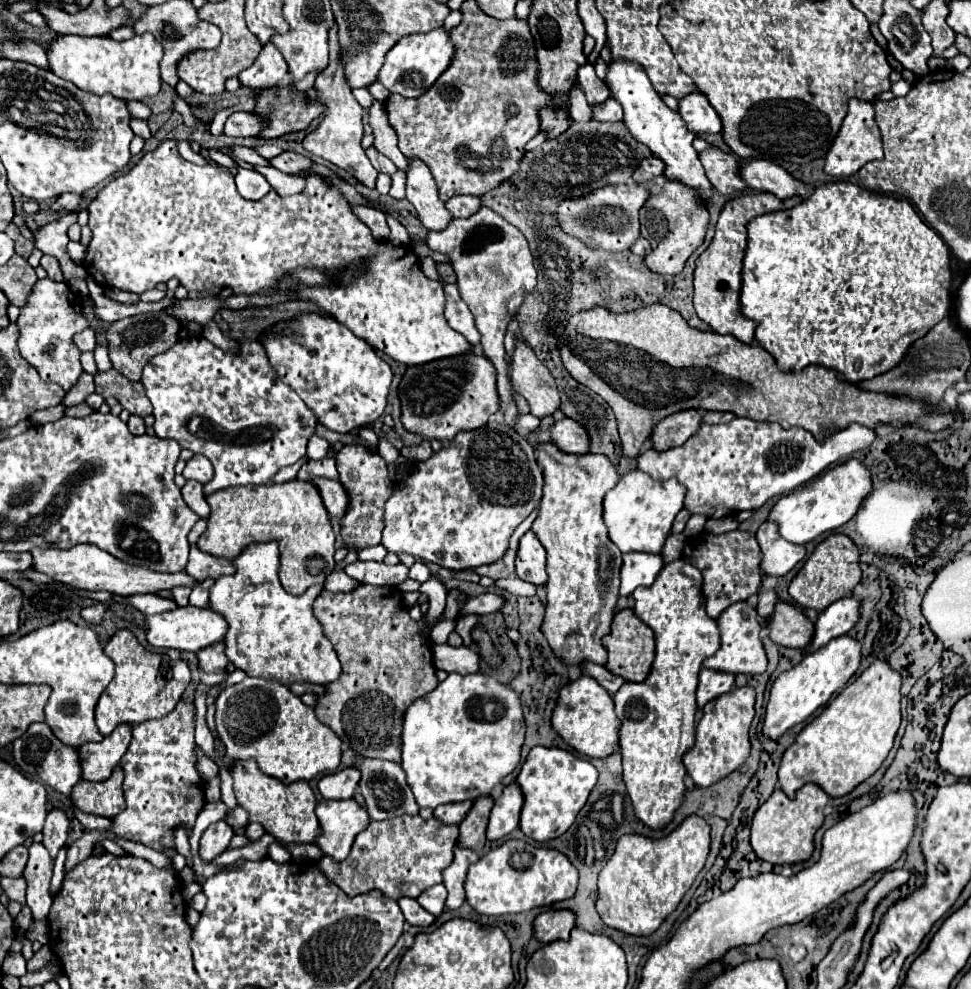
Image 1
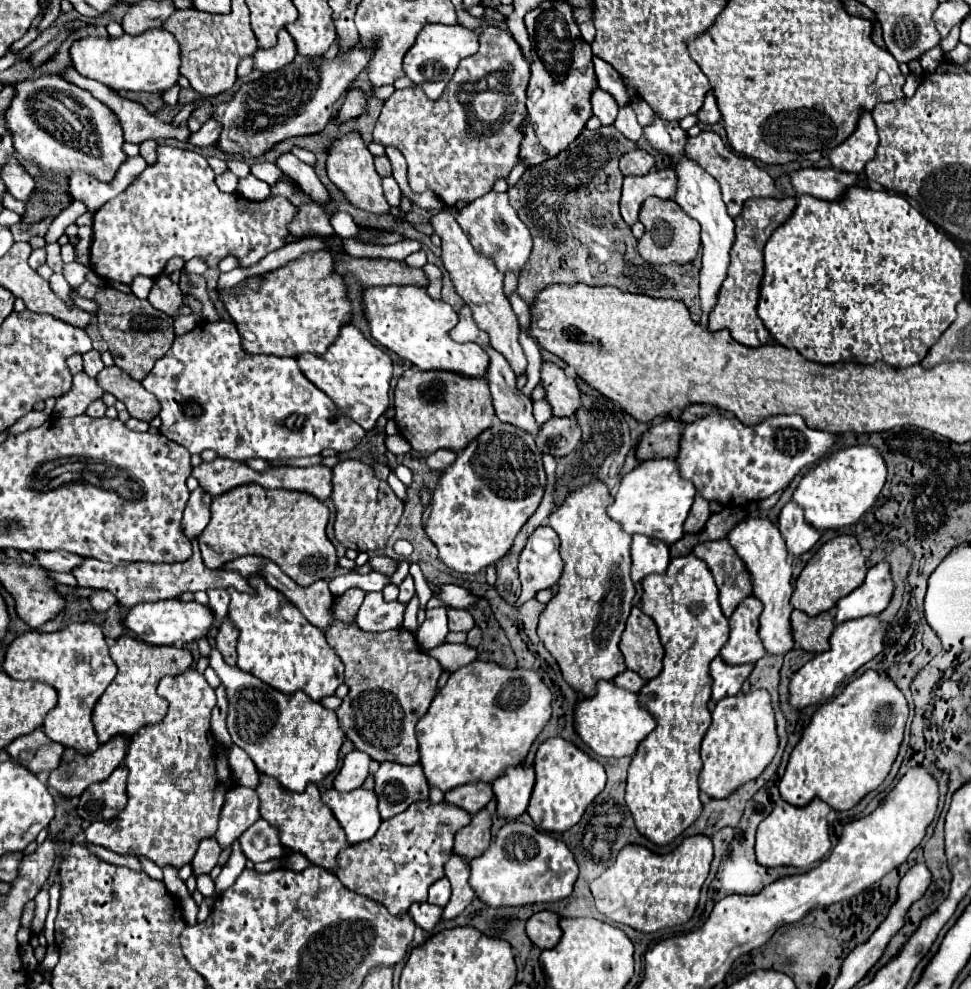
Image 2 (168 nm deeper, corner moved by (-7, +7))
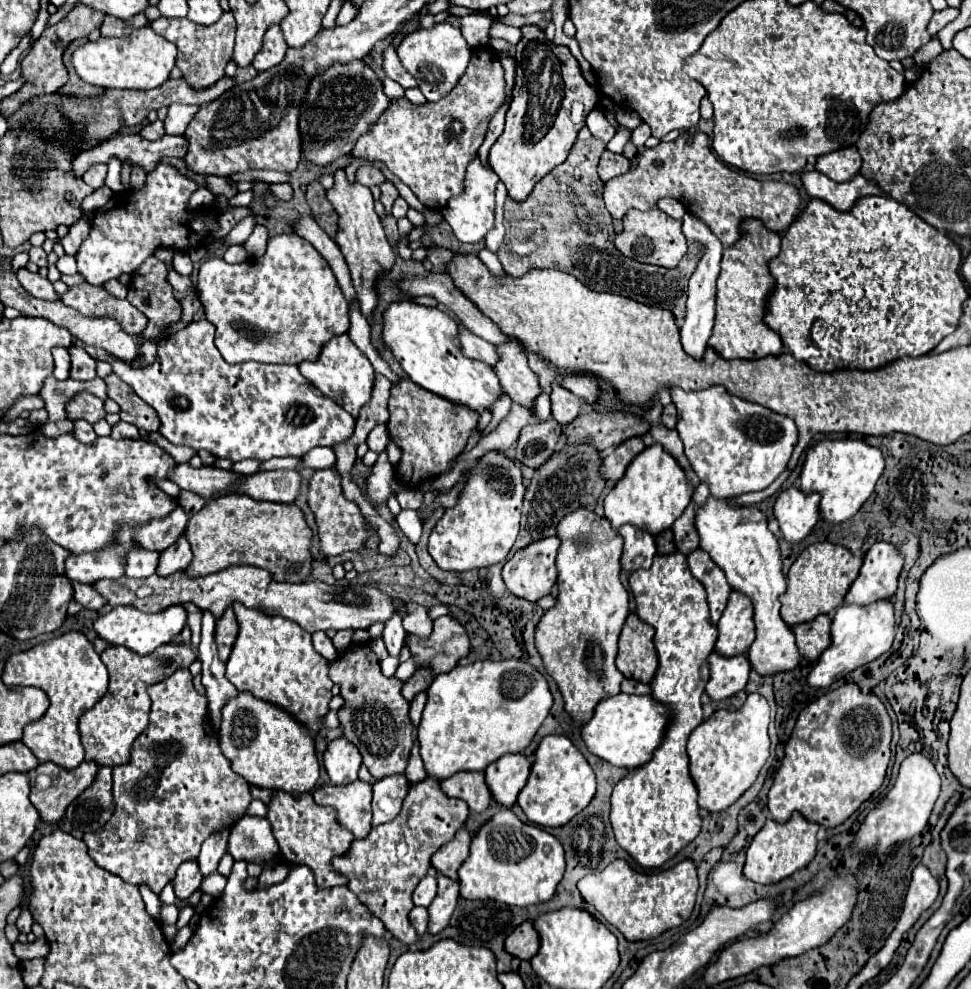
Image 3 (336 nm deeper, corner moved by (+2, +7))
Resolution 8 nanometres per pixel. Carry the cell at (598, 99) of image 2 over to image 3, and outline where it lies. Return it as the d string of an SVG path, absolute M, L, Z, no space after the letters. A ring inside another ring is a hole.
M593 109L593 111L587 115L587 127L589 127L589 131L591 131L597 139L601 139L601 141L605 141L605 143L609 143L609 139L615 135L613 125L607 121L607 117L601 113L601 109Z

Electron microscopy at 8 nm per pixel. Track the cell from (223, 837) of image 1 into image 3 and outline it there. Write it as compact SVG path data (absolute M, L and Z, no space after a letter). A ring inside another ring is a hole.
M189 859L177 869L177 877L173 879L175 885L175 895L177 899L189 899L199 887L201 887L201 871L197 859Z

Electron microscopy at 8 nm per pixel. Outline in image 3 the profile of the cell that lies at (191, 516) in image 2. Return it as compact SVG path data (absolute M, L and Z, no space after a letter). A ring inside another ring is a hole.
M181 533L179 539L175 541L175 545L167 547L167 549L161 553L161 561L159 561L157 573L165 577L165 575L171 575L171 573L175 573L175 571L179 571L179 569L185 569L185 567L191 563L191 557L193 557L191 545L189 545L185 533Z

